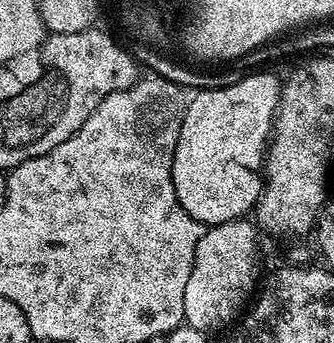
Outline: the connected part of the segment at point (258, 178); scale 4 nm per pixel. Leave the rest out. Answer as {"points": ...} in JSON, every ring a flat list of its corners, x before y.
{"points":[[247,74,239,76,235,83,228,86,216,85,214,88,200,89,187,103,187,111,183,117,181,124,181,136,177,136,177,148,173,156,173,168,171,175,173,176,173,188,177,192,177,200,181,204,181,208,185,208,185,212,189,212,189,216,193,216,193,220,203,223,204,227,216,226,217,224,225,224,229,220,237,220,244,216,250,215,254,211,256,202,259,201,259,195,263,192,263,184,265,181,261,171,265,166,265,155,273,133,273,123,277,117,279,108,279,88,281,85,280,75,275,74]]}

